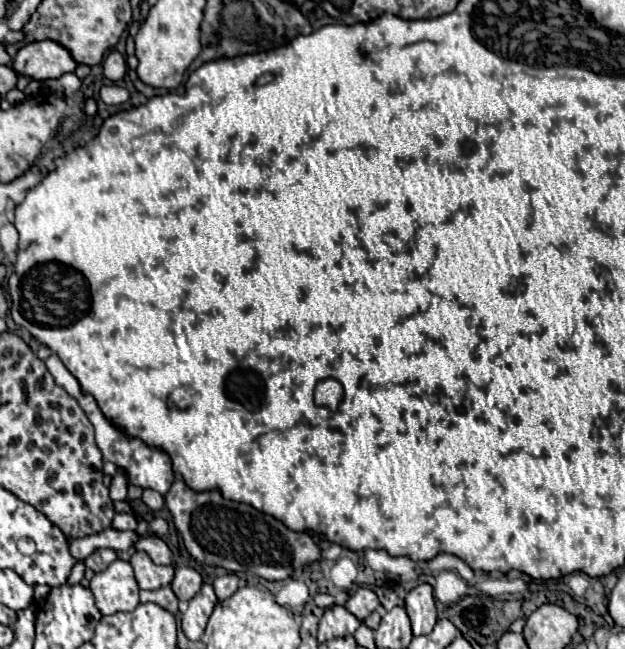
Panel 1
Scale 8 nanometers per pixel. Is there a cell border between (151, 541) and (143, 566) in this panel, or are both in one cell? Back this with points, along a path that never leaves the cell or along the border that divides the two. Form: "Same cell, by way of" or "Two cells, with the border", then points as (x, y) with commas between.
Two cells, with the border (134, 550), (145, 552), (152, 559), (152, 562), (155, 562), (156, 564), (176, 565)

